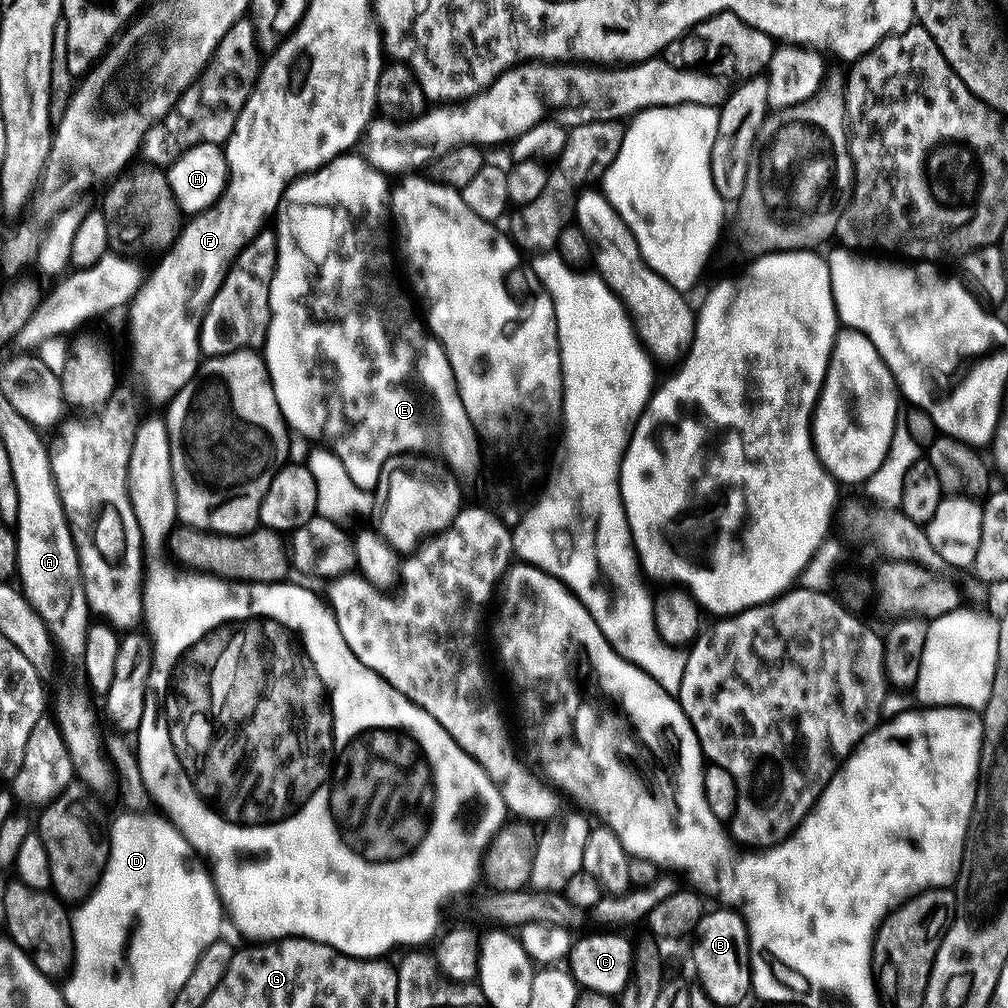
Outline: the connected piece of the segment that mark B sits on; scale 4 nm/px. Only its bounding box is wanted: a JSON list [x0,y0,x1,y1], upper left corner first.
[692,906,752,1006]

